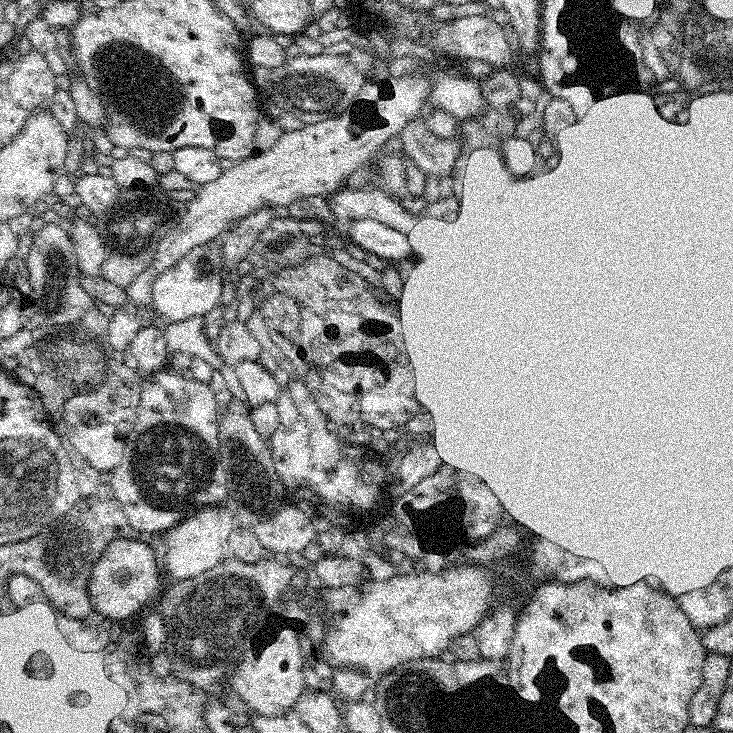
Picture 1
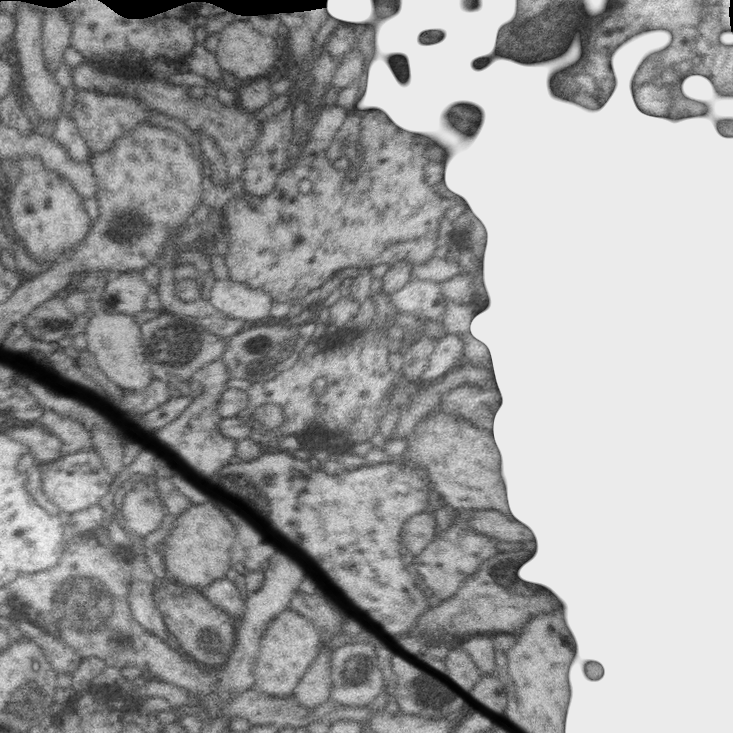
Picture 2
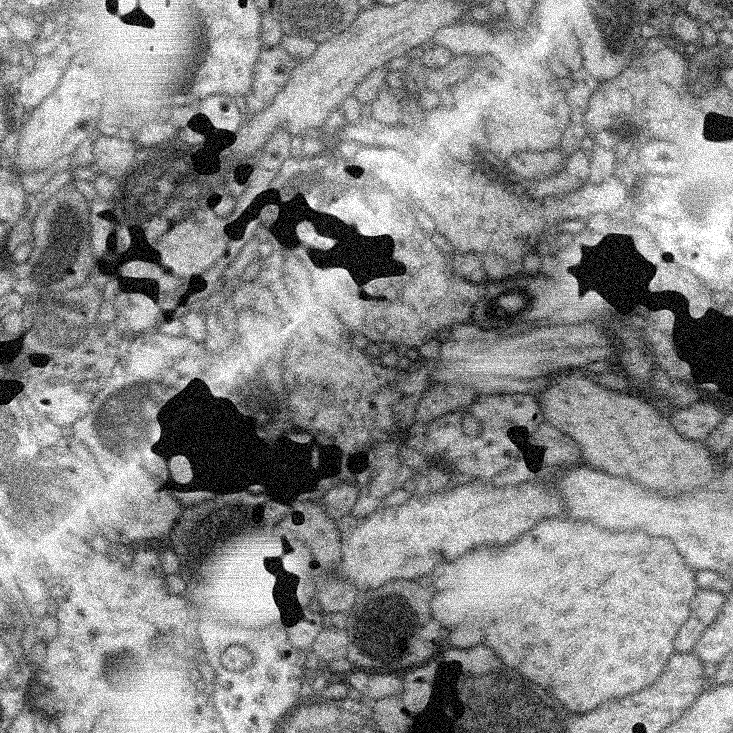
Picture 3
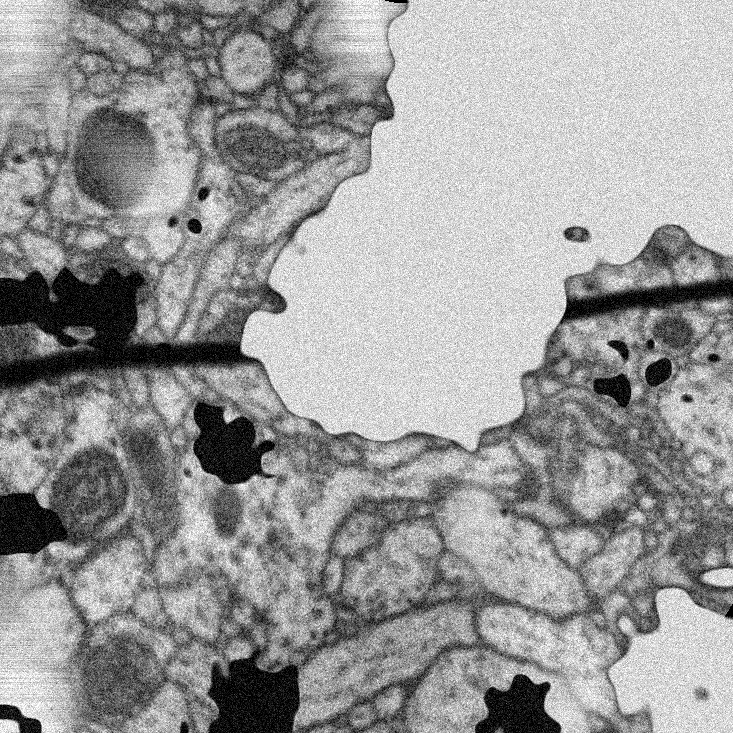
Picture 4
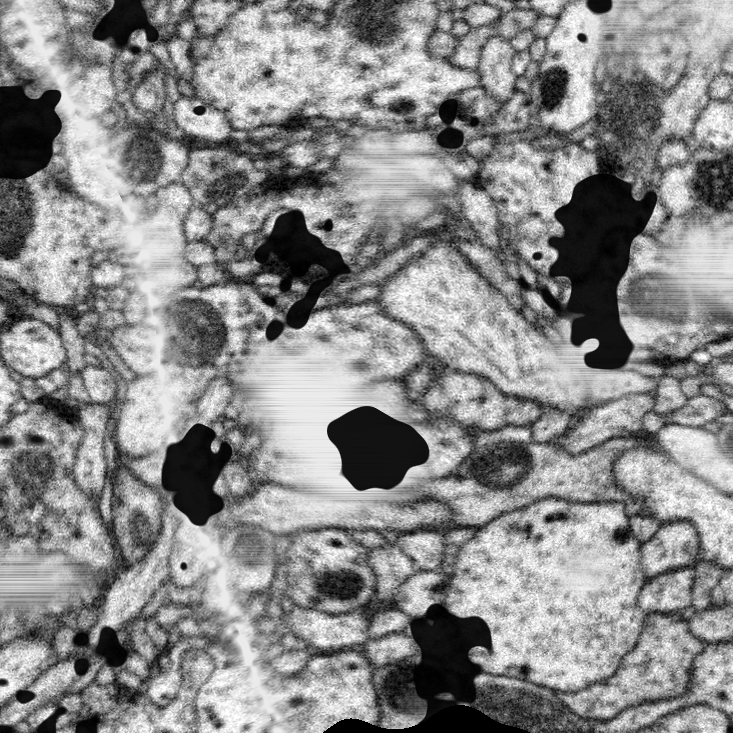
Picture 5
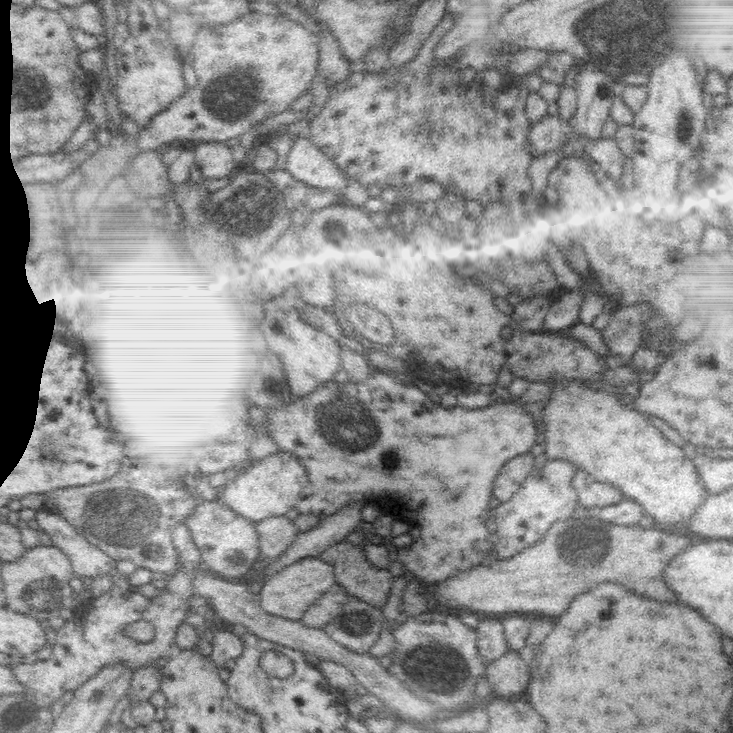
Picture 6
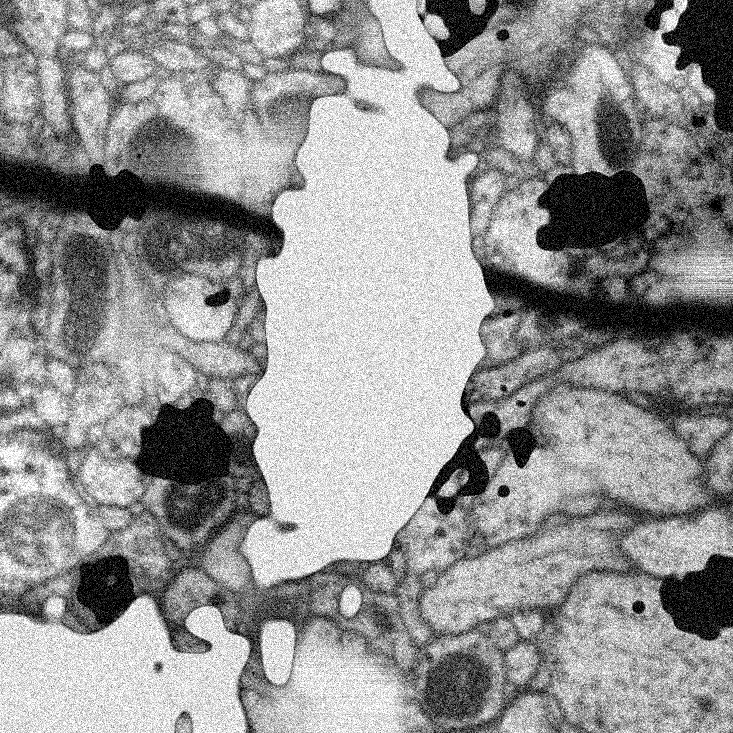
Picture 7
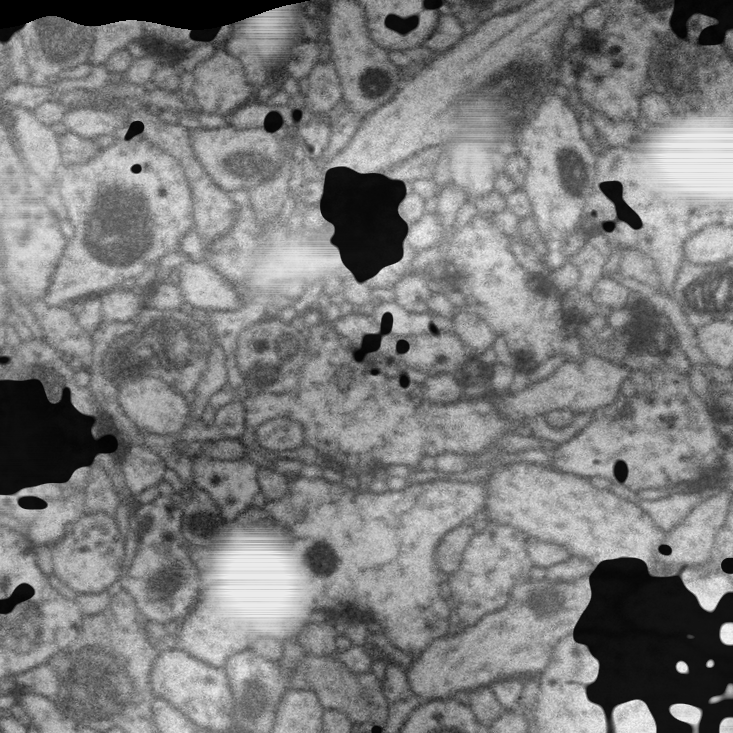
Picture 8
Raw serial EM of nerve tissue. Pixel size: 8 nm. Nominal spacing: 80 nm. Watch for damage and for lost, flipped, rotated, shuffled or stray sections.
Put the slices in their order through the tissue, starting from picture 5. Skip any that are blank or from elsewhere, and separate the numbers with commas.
5, 2, 6, 8, 7, 4, 3, 1

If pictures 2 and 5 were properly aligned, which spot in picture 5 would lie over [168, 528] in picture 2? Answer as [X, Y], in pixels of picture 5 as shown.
[121, 401]

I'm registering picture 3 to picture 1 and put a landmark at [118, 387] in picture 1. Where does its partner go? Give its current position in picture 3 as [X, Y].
[96, 351]

